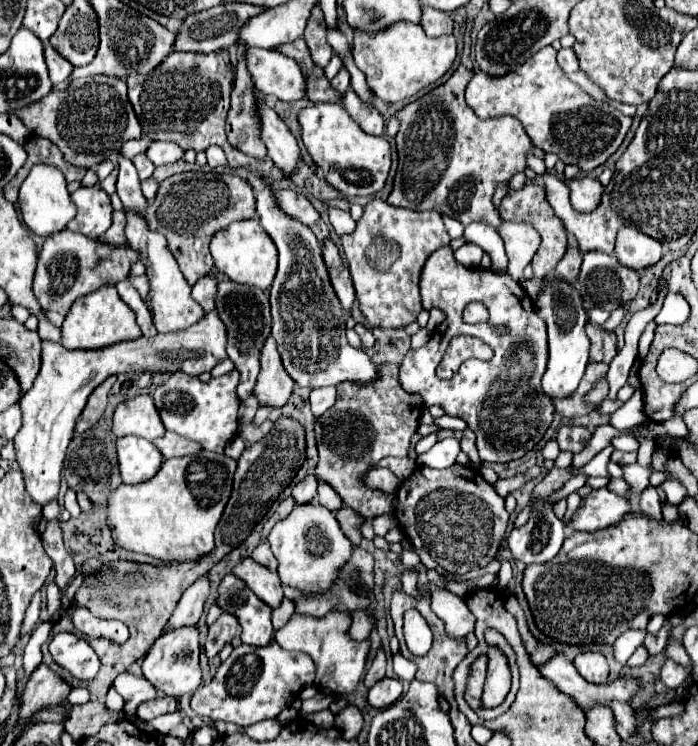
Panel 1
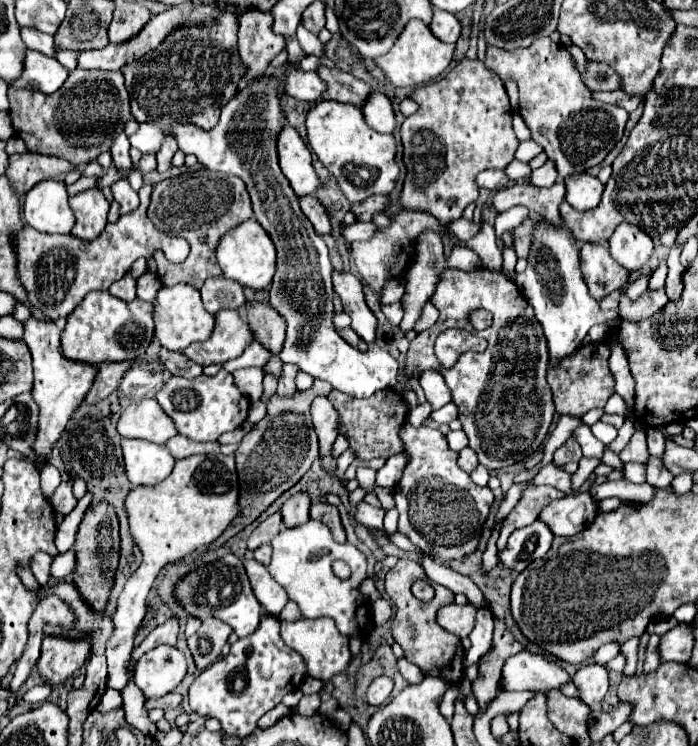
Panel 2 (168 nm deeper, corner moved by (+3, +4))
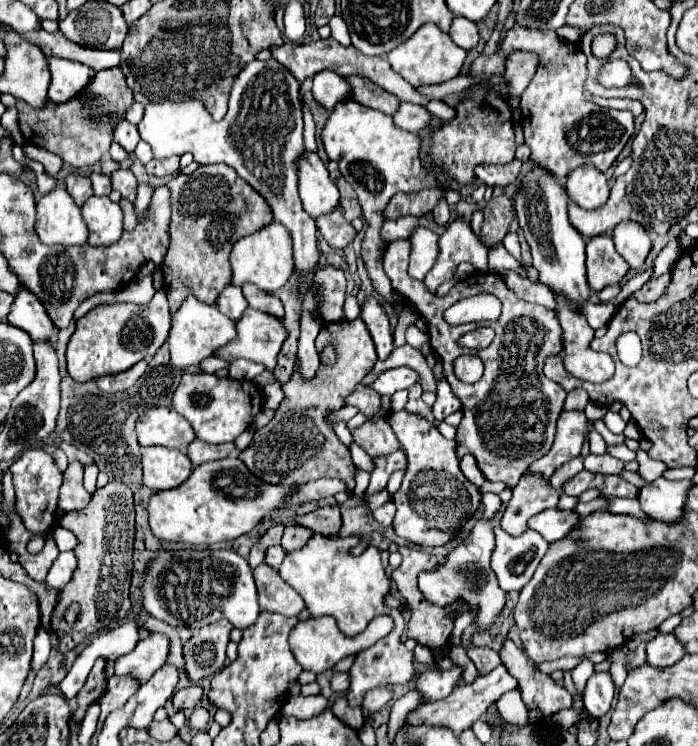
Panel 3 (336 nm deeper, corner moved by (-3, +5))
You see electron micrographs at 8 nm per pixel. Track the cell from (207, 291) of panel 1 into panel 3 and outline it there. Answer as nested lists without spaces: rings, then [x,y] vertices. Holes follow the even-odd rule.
[[[227,285],[227,287],[219,293],[215,305],[217,305],[217,309],[219,309],[223,315],[227,315],[227,317],[233,319],[233,321],[237,321],[237,319],[243,315],[243,311],[247,309],[247,301],[245,301],[245,297],[243,297],[243,293],[241,293],[241,287],[237,287],[237,285]]]

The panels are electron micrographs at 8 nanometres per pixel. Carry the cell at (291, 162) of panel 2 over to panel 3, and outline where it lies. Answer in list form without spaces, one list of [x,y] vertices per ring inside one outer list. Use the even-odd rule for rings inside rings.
[[[305,151],[295,161],[299,175],[299,197],[313,219],[331,211],[339,203],[339,191],[329,179],[329,171],[317,153]]]

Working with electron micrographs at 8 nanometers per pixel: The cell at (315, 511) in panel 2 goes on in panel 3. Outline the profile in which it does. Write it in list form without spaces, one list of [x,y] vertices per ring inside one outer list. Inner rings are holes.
[[[319,507],[307,515],[295,517],[295,523],[305,525],[315,533],[337,537],[341,529],[341,513],[339,513],[339,507]]]

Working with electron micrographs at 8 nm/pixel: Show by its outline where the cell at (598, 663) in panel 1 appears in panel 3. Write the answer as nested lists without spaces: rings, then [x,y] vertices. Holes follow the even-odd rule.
[[[607,671],[603,673],[593,673],[585,685],[583,691],[583,701],[585,701],[585,709],[593,715],[593,717],[601,717],[609,711],[611,701],[615,695],[615,685],[613,679]]]

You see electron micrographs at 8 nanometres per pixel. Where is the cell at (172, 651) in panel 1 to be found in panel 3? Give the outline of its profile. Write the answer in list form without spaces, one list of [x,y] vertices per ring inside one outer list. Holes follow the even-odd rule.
[[[165,663],[159,667],[151,679],[139,687],[139,691],[127,701],[123,709],[112,711],[107,717],[115,721],[115,725],[145,729],[153,721],[153,713],[165,705],[165,701],[175,693],[179,681],[179,671],[175,665]]]

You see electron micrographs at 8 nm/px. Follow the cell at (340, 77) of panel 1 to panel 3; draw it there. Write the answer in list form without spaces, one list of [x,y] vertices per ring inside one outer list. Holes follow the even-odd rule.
[[[309,110],[303,111],[303,121],[304,121],[304,144],[308,151],[317,152],[317,143],[315,135],[315,122],[313,120],[312,114]]]

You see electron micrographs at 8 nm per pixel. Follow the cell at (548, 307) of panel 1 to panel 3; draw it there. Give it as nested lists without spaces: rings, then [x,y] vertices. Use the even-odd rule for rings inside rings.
[[[533,167],[521,181],[519,197],[515,199],[515,211],[519,225],[525,231],[527,243],[533,255],[533,267],[539,271],[539,283],[543,283],[553,297],[565,297],[567,305],[585,315],[591,327],[605,327],[617,311],[617,305],[599,301],[589,301],[591,287],[587,283],[585,269],[585,239],[583,235],[569,223],[567,219],[567,203],[569,197],[565,189],[557,183],[555,177],[543,173],[543,169]]]

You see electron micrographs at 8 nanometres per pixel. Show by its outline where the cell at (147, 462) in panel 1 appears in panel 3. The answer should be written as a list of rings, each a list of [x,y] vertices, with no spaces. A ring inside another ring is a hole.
[[[141,447],[141,465],[143,465],[143,483],[153,491],[163,491],[181,485],[193,463],[179,449],[169,447]]]

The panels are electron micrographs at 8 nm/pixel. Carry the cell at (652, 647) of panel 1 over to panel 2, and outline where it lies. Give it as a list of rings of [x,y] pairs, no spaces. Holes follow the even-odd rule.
[[[631,638],[631,640],[627,640],[621,646],[621,652],[625,654],[625,668],[623,668],[623,674],[625,676],[635,674],[635,668],[637,668],[637,644],[639,644],[639,640],[637,638]]]

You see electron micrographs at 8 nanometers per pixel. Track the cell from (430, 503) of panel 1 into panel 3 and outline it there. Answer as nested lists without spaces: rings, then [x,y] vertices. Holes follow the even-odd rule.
[[[403,409],[391,413],[389,423],[391,428],[395,429],[397,439],[409,457],[409,467],[405,471],[401,489],[393,497],[397,505],[393,529],[399,537],[417,545],[445,545],[455,539],[455,535],[479,509],[479,487],[471,485],[461,473],[459,459],[455,453],[457,443],[445,439],[435,425],[429,425],[427,419]]]

